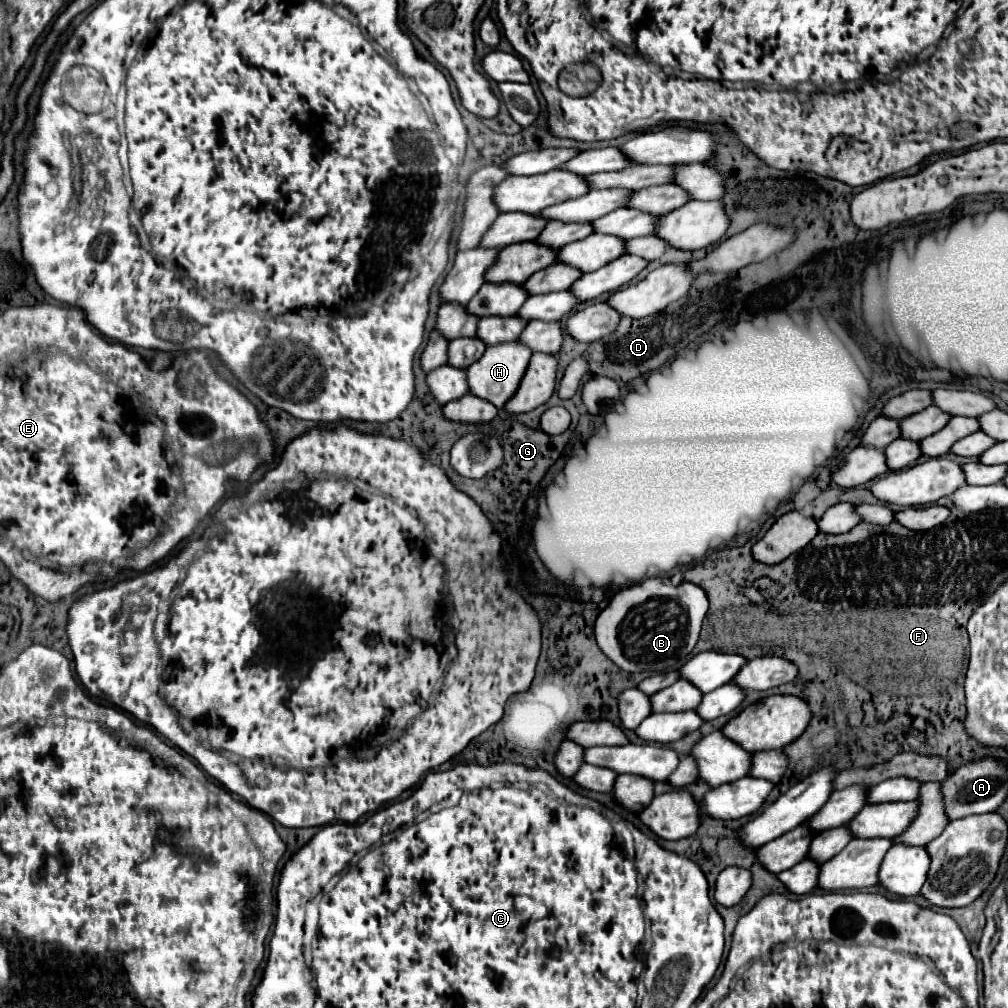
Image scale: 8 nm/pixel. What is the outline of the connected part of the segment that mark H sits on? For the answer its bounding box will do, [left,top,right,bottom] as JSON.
[468,340,532,408]

